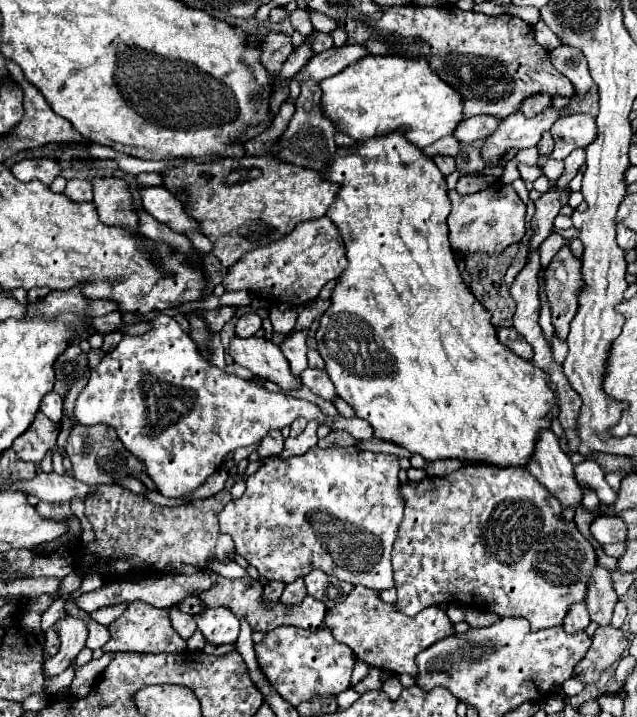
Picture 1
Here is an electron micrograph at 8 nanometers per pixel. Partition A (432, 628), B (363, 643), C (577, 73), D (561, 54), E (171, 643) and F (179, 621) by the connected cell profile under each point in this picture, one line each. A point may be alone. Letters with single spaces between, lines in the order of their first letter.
A B
C D
E
F

